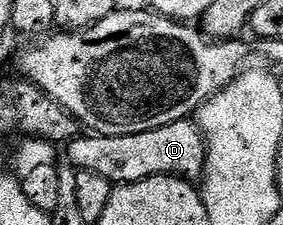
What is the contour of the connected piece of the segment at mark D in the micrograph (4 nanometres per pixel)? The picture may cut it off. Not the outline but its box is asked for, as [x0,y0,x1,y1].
[65,119,206,185]

